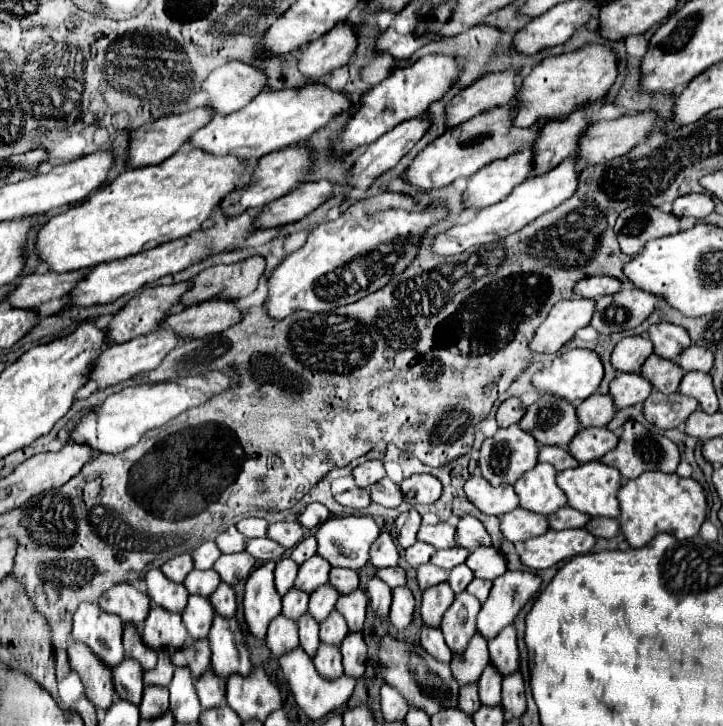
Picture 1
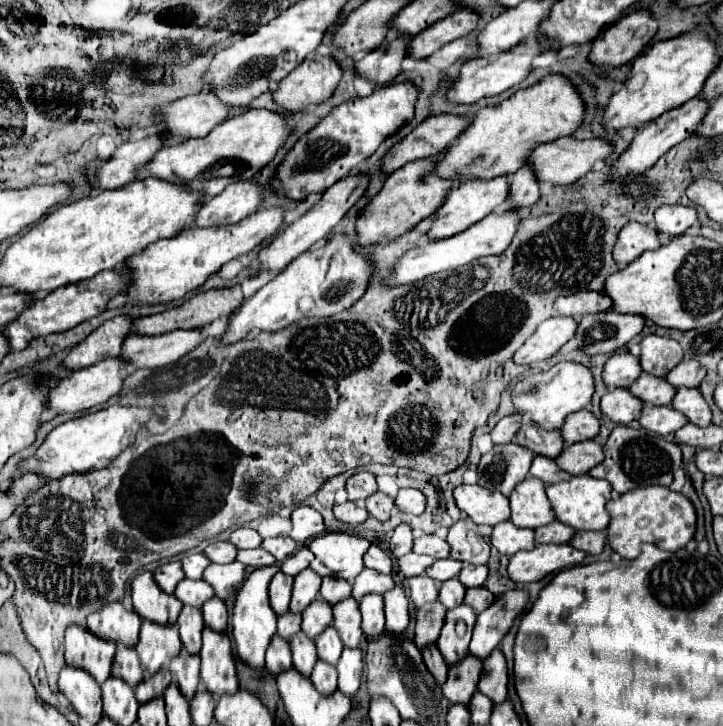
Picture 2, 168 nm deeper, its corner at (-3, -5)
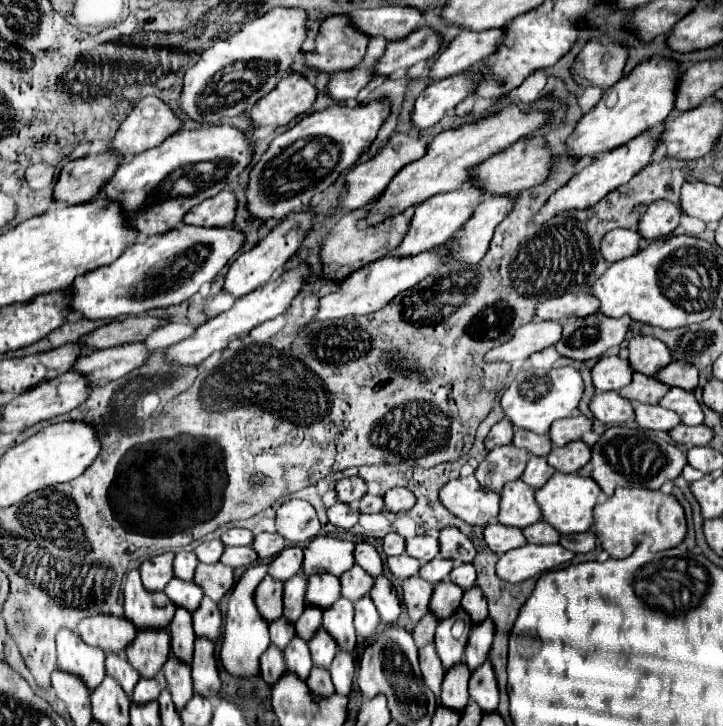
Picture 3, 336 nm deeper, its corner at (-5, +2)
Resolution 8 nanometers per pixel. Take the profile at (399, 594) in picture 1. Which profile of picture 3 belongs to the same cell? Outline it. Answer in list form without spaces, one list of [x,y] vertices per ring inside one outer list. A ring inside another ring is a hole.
[[[386,576],[376,578],[376,586],[370,590],[370,598],[374,600],[384,624],[392,624],[400,618],[402,602],[398,598],[394,584]]]

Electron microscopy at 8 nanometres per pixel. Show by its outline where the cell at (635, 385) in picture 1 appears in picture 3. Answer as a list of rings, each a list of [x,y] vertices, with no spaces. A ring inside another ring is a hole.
[[[598,392],[590,402],[592,414],[604,424],[624,424],[634,418],[634,406],[618,392]]]

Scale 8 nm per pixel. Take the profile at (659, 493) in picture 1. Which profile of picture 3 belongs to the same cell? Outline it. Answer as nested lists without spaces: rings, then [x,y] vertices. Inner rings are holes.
[[[616,488],[616,492],[596,504],[594,532],[610,558],[628,558],[642,540],[650,540],[650,550],[660,552],[678,546],[686,536],[686,514],[672,494],[650,488]]]

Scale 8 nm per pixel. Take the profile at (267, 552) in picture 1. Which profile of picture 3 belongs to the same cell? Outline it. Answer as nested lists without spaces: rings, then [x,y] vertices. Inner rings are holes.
[[[240,546],[240,548],[226,548],[224,550],[224,556],[220,558],[220,562],[228,564],[228,566],[250,566],[254,562],[258,562],[258,554],[252,546]]]

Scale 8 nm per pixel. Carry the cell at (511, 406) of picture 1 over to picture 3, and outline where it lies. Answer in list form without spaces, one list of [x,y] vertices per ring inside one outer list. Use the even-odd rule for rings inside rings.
[[[504,418],[504,420],[500,420],[498,424],[492,426],[492,430],[490,430],[490,434],[486,436],[484,444],[486,444],[488,450],[492,450],[494,446],[510,444],[512,438],[514,438],[514,426],[512,426],[512,422],[510,422],[508,418]]]

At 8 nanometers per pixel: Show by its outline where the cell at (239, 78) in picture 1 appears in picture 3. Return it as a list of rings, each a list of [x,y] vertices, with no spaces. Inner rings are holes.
[[[146,96],[122,122],[110,148],[118,150],[122,156],[140,154],[148,148],[160,146],[180,128],[180,112],[172,110],[166,102],[160,102],[156,96]]]

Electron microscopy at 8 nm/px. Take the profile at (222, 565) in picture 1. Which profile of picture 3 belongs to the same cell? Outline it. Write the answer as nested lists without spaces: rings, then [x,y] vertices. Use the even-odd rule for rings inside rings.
[[[222,562],[198,564],[194,582],[204,588],[204,594],[214,602],[220,602],[234,586],[234,568]]]

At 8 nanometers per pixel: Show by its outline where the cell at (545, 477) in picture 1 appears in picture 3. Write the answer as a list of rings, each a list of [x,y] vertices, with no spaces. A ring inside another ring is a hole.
[[[524,480],[508,482],[508,486],[504,486],[502,490],[498,520],[506,526],[516,526],[516,528],[526,528],[542,520],[542,510],[534,494],[536,490],[528,486]]]

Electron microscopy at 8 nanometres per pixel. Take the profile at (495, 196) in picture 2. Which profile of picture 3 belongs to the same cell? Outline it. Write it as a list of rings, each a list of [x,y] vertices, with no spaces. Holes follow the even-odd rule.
[[[470,184],[470,186],[464,186],[464,188],[454,190],[454,192],[436,194],[432,198],[428,198],[424,204],[418,204],[416,212],[414,212],[414,218],[410,222],[410,230],[404,236],[404,240],[400,242],[400,246],[394,250],[394,254],[398,254],[398,256],[414,256],[414,254],[436,248],[436,246],[444,244],[446,240],[450,240],[460,230],[460,226],[464,226],[470,220],[474,208],[480,204],[484,194],[486,192],[484,192],[482,186]]]

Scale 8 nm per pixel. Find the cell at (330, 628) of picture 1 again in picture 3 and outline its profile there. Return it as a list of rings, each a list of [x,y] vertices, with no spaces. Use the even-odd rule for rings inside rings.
[[[320,628],[314,634],[314,638],[308,642],[308,646],[310,646],[310,652],[312,652],[314,666],[324,666],[324,668],[328,668],[332,664],[332,658],[338,650],[336,642],[332,640],[332,636],[324,628]]]

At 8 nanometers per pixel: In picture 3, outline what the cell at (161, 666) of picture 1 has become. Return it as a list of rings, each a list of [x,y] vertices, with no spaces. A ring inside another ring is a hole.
[[[156,674],[156,678],[140,678],[140,682],[134,688],[132,694],[132,702],[136,704],[144,704],[144,702],[152,702],[160,696],[162,688],[166,688],[166,680],[164,674]]]

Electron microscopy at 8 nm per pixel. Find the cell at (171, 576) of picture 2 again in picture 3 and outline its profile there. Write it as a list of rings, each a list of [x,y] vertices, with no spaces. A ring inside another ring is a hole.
[[[166,552],[166,554],[160,554],[160,556],[146,560],[140,566],[144,588],[148,588],[152,592],[164,590],[164,586],[174,578],[172,564],[174,564],[174,552]]]

